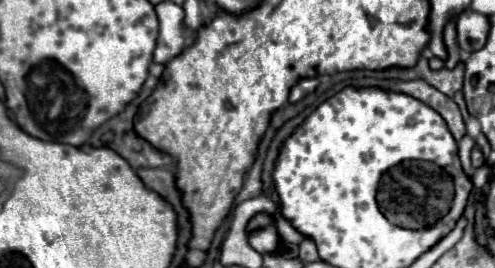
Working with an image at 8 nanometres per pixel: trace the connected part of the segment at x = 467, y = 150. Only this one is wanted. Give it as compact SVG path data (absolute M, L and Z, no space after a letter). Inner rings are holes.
M466 134L466 136L464 136L458 142L458 156L462 169L468 177L471 177L473 173L473 168L471 165L471 152L475 145L475 139L472 138L469 134Z

